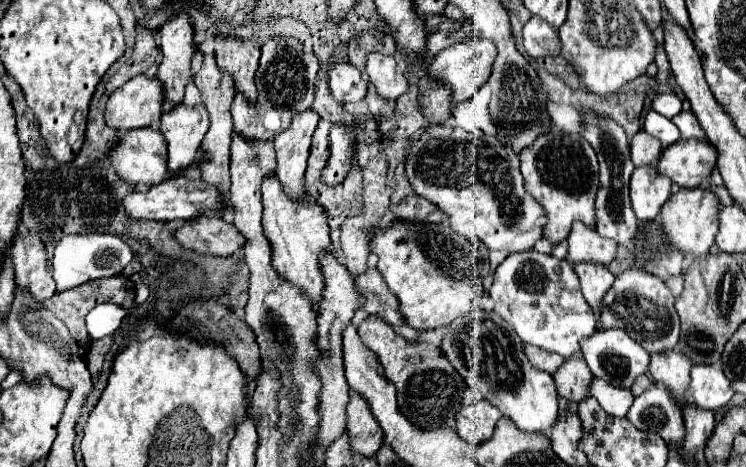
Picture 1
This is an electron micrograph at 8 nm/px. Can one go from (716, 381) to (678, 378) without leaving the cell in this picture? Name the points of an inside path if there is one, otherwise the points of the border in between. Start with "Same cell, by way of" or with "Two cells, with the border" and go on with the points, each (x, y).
Two cells, with the border (692, 402), (691, 395), (689, 393), (689, 383), (691, 381), (691, 369), (693, 365)

